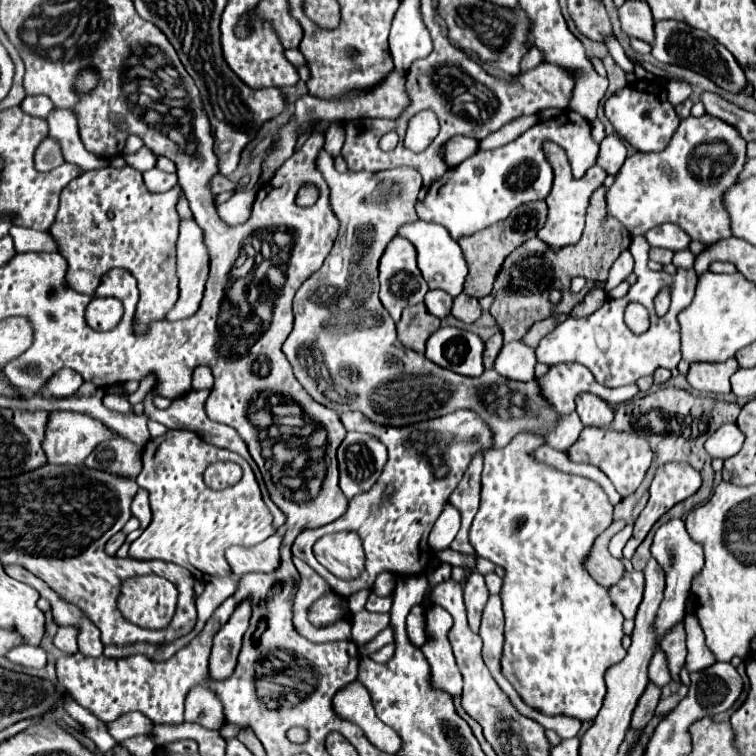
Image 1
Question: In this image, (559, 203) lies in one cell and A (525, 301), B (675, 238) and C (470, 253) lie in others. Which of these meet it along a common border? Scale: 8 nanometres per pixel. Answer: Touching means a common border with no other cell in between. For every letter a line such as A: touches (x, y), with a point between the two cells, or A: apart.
A: touches (568, 244)
B: apart
C: touches (546, 217)

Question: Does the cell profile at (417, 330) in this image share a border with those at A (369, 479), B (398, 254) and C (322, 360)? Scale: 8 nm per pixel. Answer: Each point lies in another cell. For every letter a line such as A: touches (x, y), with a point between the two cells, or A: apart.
A: apart
B: touches (413, 304)
C: touches (403, 343)

